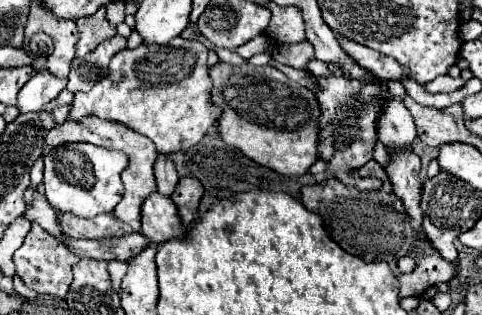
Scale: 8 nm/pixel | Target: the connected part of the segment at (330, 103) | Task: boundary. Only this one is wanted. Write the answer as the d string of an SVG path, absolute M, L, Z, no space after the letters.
M330 65L334 75L330 79L318 79L322 85L322 91L316 93L320 99L320 157L324 157L330 163L330 171L336 179L344 181L348 177L350 169L362 167L372 159L372 147L376 141L376 113L380 113L380 101L376 101L376 89L368 89L368 85L360 85L360 81L348 81L346 77L340 77L340 71Z

